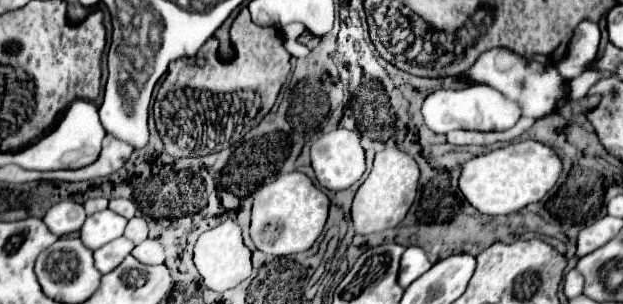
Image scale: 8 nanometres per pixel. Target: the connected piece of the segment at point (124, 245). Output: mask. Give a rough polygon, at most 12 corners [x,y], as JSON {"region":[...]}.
{"region":[[124,236],[94,252],[102,274],[112,270],[132,252]]}

